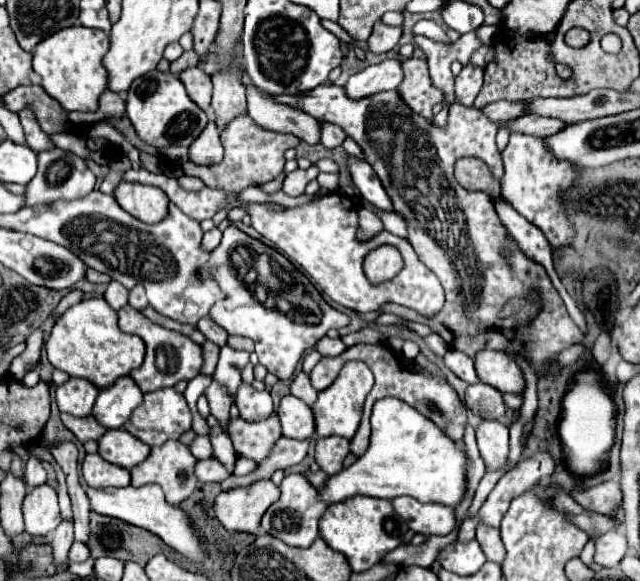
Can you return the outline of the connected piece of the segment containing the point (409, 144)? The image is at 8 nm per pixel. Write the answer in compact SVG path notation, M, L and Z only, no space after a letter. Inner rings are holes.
M471 64L463 67L454 82L456 103L448 112L448 117L455 118L447 118L445 128L427 122L413 112L397 90L353 100L343 92L345 88L321 84L319 88L313 88L299 106L317 120L341 126L345 134L361 146L367 162L381 178L393 208L407 222L409 242L419 260L439 276L445 288L445 306L433 318L415 318L417 314L407 308L403 310L403 306L381 306L379 312L391 312L401 318L409 316L413 322L427 324L447 346L453 346L453 350L459 350L469 358L475 358L481 350L513 352L523 356L537 376L553 376L563 368L553 362L555 356L565 348L579 344L583 332L569 318L545 268L519 250L515 238L499 220L493 198L487 192L461 188L453 176L453 164L461 156L483 160L497 180L503 176L501 154L495 146L497 126L471 106L483 81L482 69ZM531 292L541 292L543 300L539 302L539 314L527 326L515 316L499 316L507 300Z

